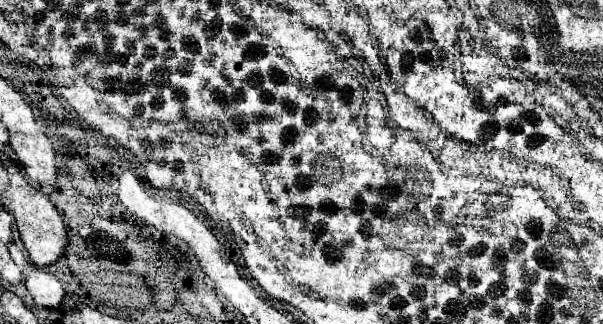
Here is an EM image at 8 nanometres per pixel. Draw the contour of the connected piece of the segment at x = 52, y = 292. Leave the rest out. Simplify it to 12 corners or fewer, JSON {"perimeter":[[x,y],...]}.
{"perimeter":[[28,264],[24,286],[36,304],[58,308],[66,296],[54,274]]}

